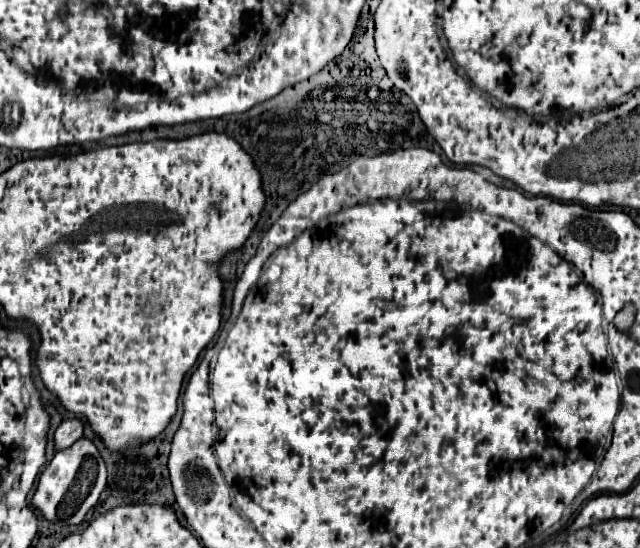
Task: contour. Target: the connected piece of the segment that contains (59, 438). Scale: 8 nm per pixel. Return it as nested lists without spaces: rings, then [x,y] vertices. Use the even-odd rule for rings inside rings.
[[[76,418],[64,420],[54,432],[54,450],[70,448],[82,436],[82,428],[84,428],[82,422],[76,420]]]

